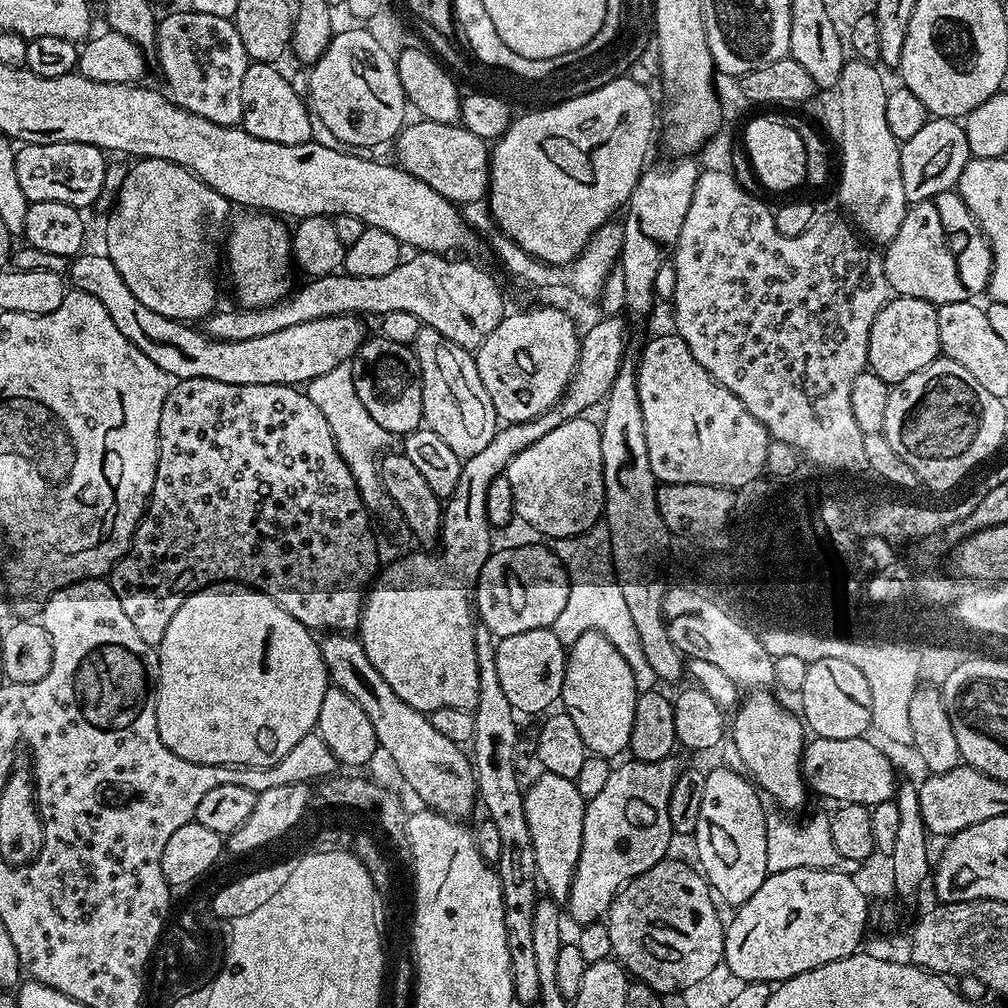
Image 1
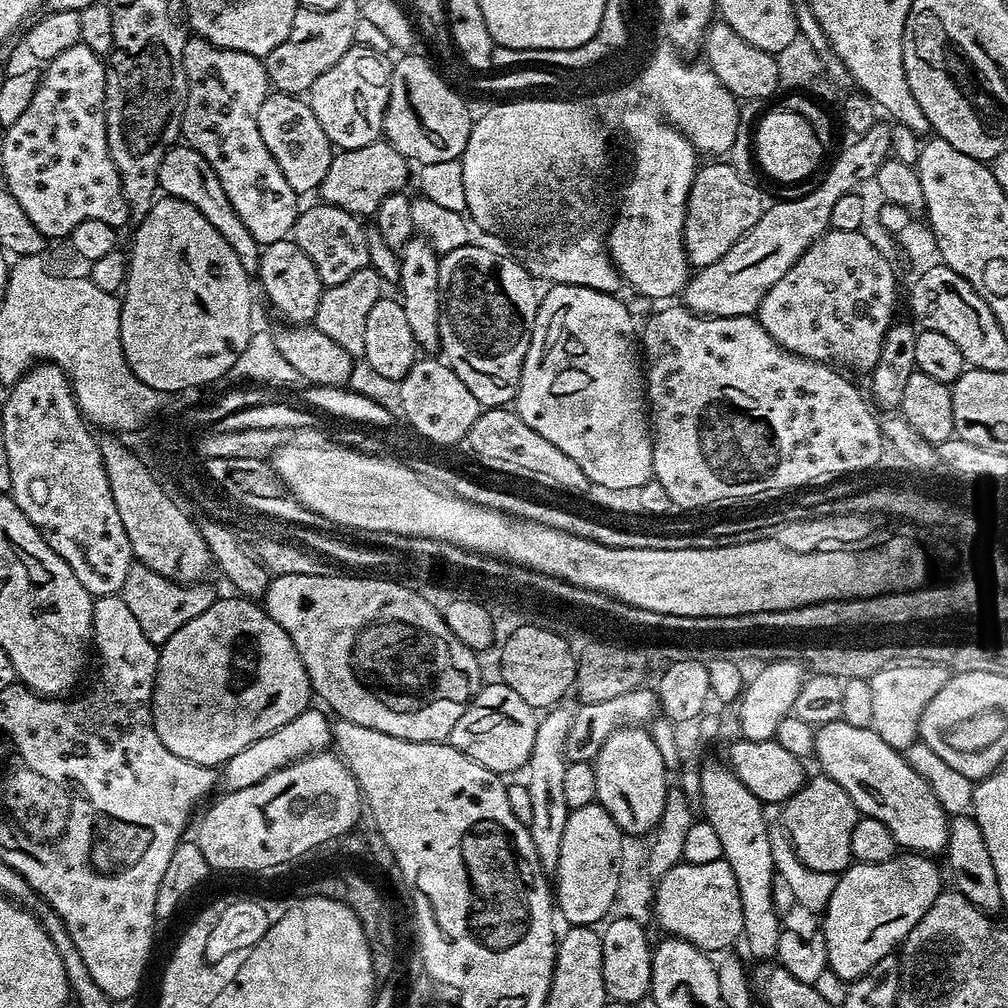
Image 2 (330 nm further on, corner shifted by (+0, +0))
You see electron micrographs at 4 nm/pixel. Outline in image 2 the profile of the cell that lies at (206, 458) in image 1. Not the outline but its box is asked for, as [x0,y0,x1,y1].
[119,563,218,646]

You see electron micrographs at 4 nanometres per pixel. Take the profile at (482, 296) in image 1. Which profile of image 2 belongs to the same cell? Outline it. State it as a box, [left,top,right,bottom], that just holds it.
[438,242,541,409]

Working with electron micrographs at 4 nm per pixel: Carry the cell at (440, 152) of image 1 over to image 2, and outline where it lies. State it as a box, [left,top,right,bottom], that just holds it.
[318,138,410,214]

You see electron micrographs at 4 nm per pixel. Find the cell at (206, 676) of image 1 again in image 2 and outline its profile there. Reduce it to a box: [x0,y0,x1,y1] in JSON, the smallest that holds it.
[152,598,313,768]

